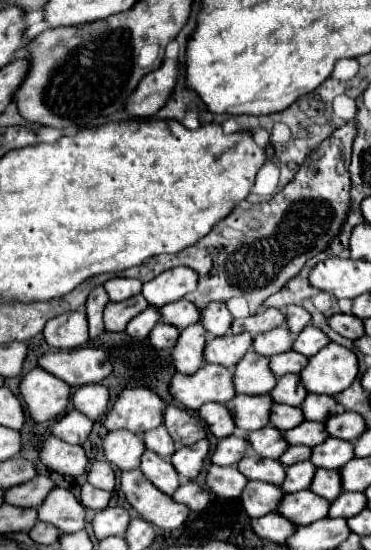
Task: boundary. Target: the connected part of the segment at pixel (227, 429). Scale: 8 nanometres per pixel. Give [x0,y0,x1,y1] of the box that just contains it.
[199,402,235,438]

